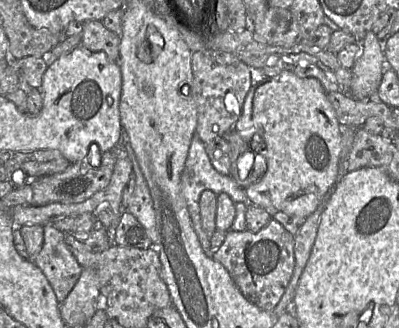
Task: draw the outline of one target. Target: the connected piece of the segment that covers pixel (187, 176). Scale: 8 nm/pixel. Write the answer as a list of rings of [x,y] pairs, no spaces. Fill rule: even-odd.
[[[194,134],[191,140],[188,156],[185,162],[185,167],[181,174],[180,194],[185,202],[186,208],[191,219],[192,226],[197,234],[202,249],[208,257],[212,258],[212,254],[216,249],[213,249],[211,247],[210,238],[203,230],[200,218],[199,199],[201,193],[204,190],[211,190],[216,195],[220,193],[228,194],[230,198],[235,202],[236,209],[235,219],[230,227],[230,230],[232,231],[246,230],[245,215],[248,206],[247,203],[248,199],[245,194],[245,189],[240,187],[230,175],[223,175],[213,167],[210,158],[206,153],[205,143],[196,134]]]

